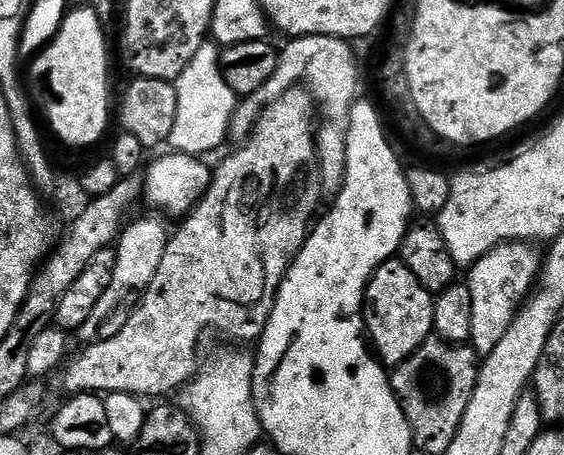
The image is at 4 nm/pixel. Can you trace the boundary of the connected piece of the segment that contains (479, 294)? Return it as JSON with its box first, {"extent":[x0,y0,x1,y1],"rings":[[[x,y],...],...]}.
{"extent":[468,242,544,358],"rings":[[[530,242],[501,244],[470,265],[468,283],[472,294],[472,334],[469,343],[479,357],[485,358],[496,350],[496,342],[504,338],[518,309],[535,291],[544,256],[534,248],[537,247]]]}

